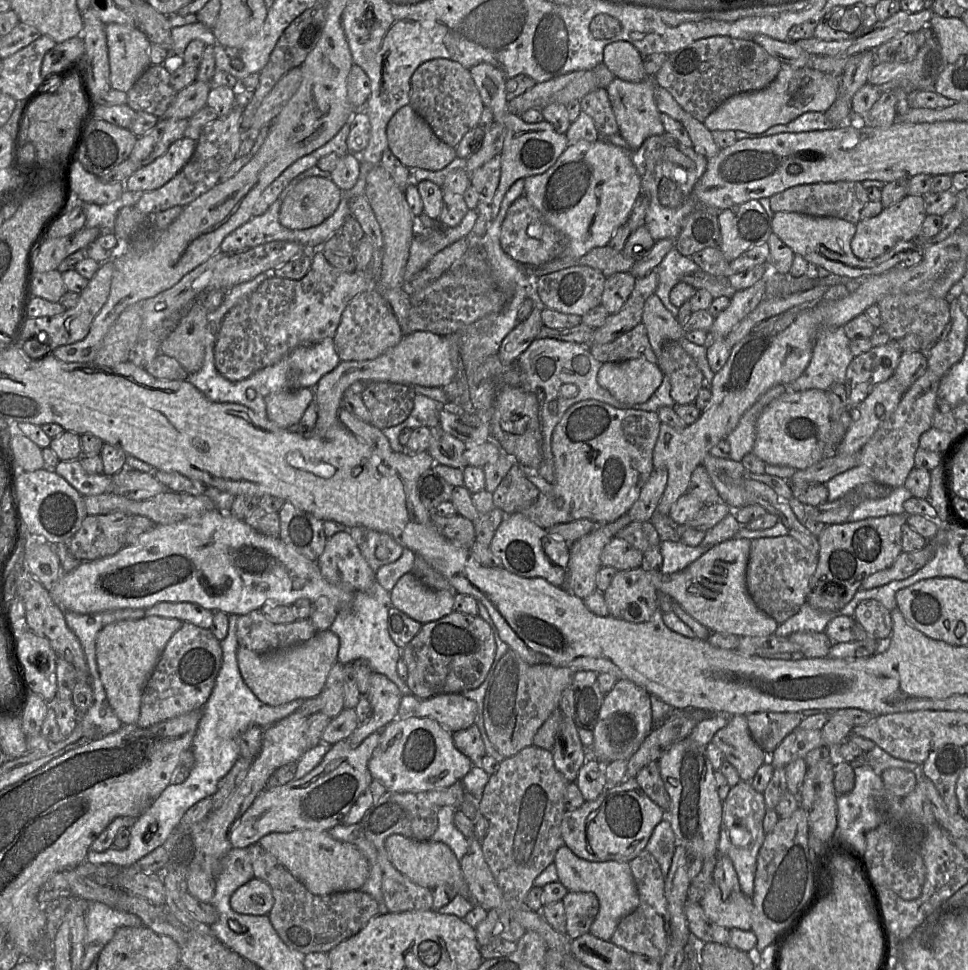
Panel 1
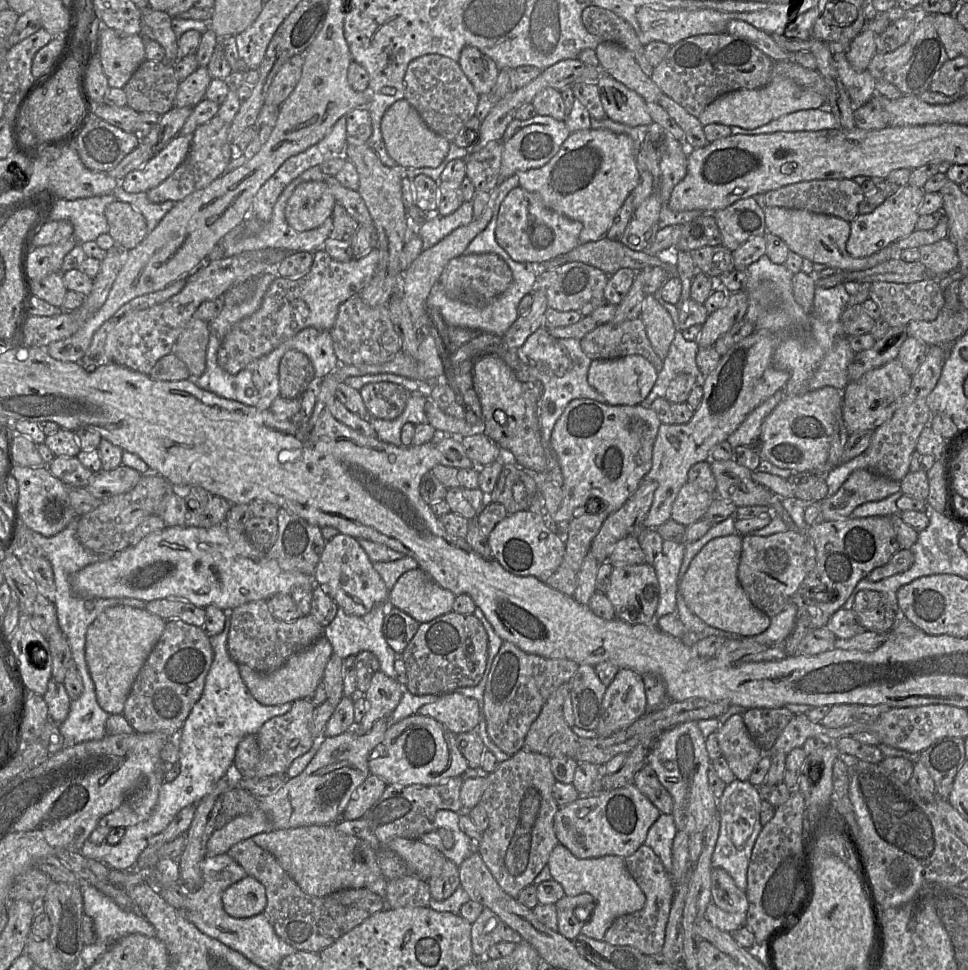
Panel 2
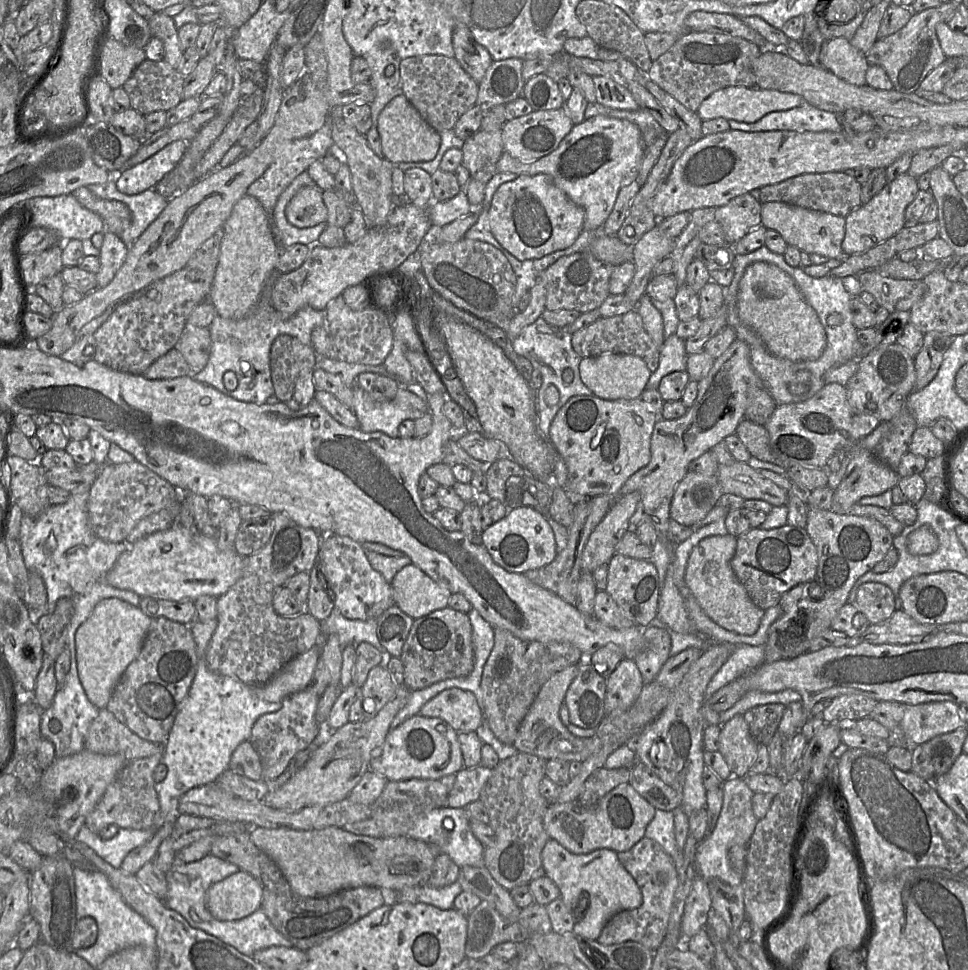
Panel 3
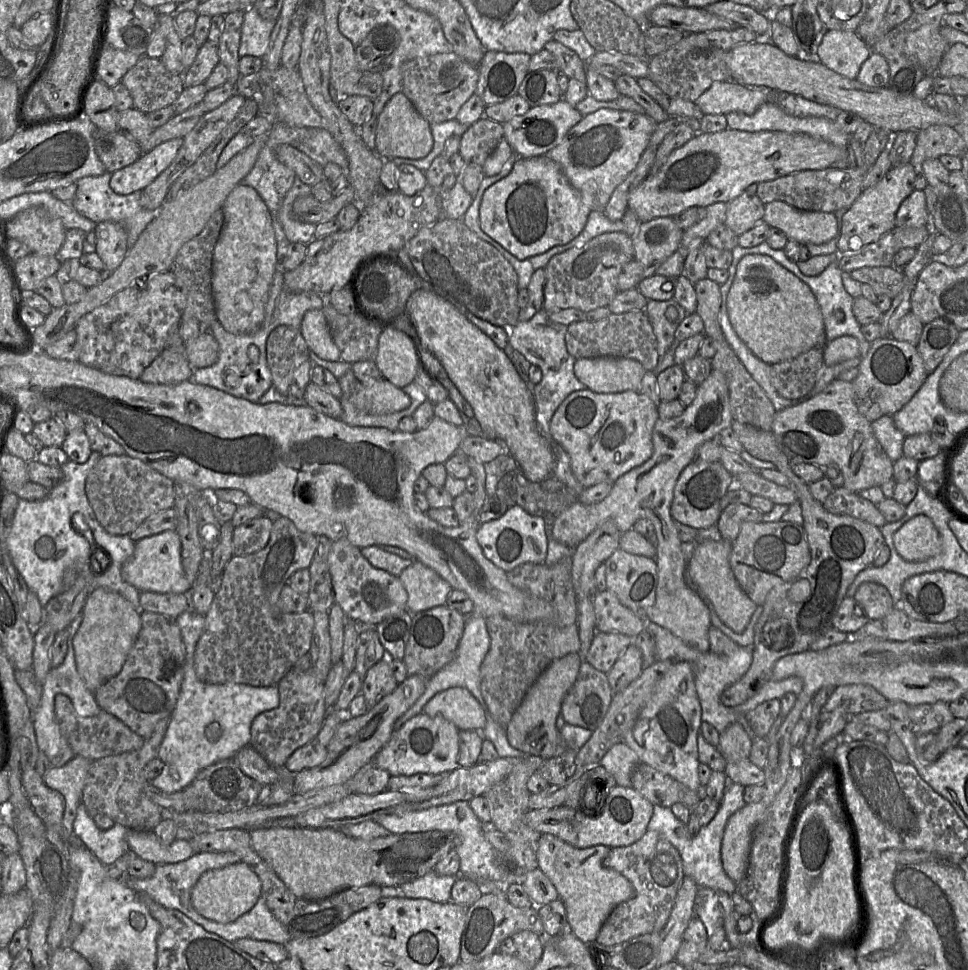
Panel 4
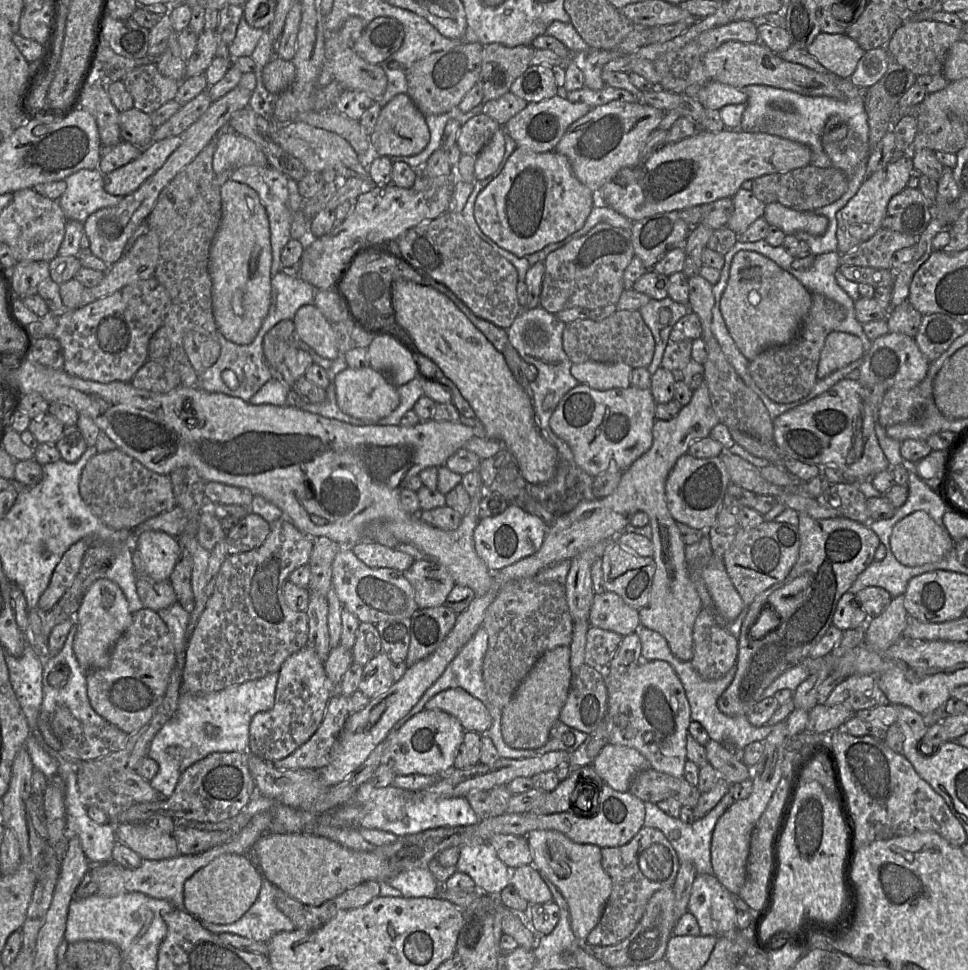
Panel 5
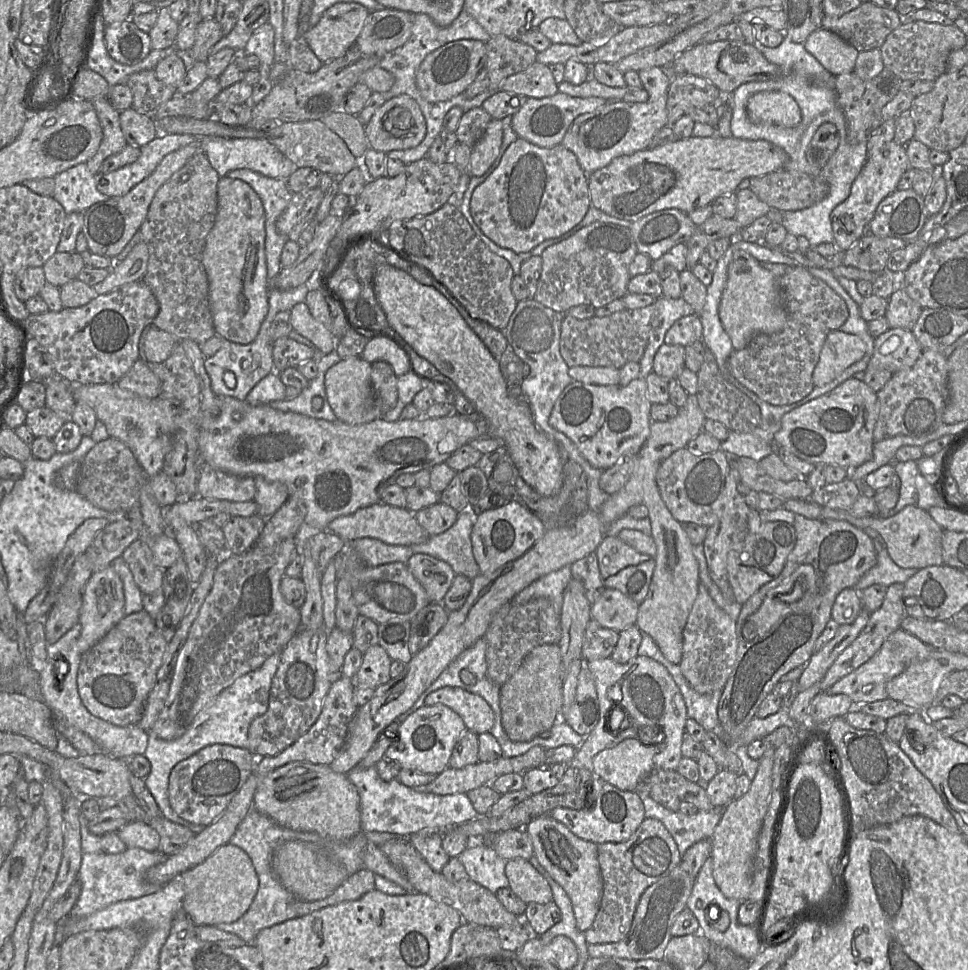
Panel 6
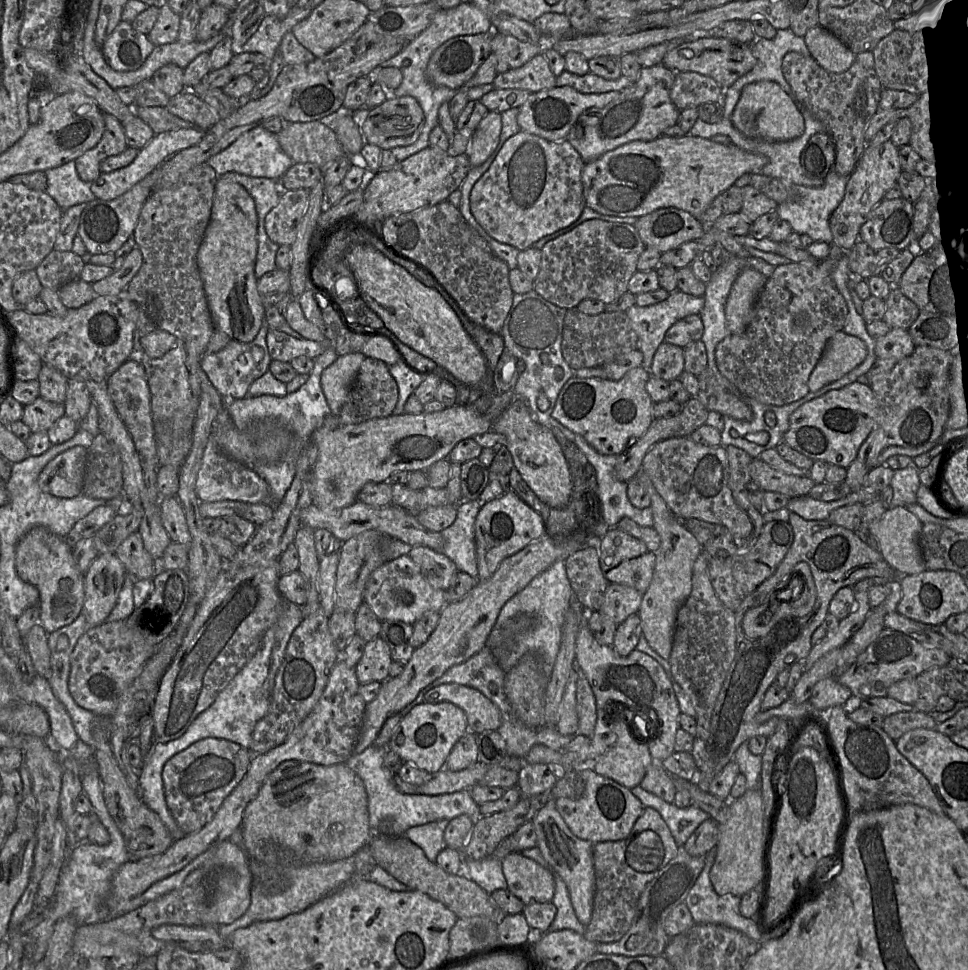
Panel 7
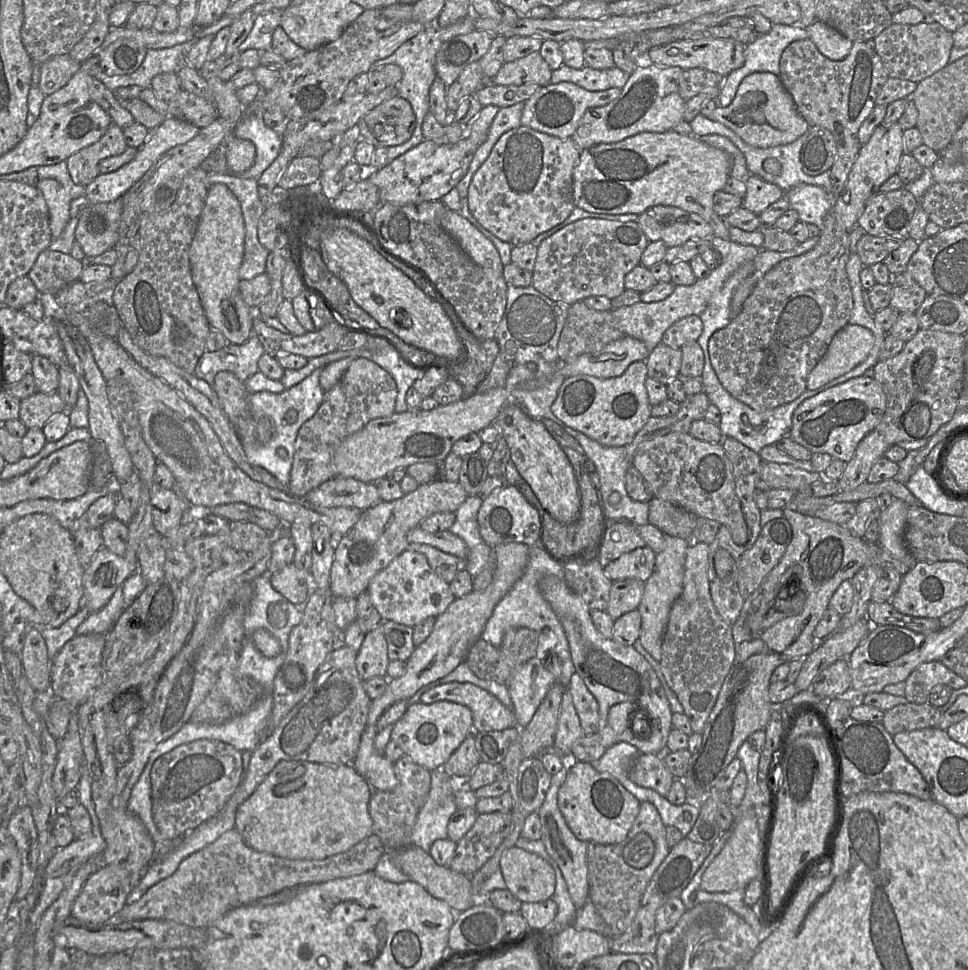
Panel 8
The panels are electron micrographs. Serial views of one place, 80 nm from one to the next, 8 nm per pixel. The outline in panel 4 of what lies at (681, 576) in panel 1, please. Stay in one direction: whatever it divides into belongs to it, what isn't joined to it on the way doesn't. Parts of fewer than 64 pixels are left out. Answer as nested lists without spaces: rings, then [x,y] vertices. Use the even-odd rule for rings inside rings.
[[[721,539],[705,540],[695,548],[688,561],[688,573],[691,580],[696,583],[711,601],[712,606],[720,620],[737,633],[745,631],[757,609],[757,604],[742,590],[730,566],[732,542]]]

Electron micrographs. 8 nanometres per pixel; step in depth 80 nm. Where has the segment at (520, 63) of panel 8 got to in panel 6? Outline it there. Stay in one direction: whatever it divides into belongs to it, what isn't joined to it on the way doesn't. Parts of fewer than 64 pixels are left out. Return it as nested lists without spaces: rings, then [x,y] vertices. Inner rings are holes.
[[[537,61],[525,70],[507,77],[500,84],[499,90],[514,92],[527,98],[545,98],[559,92],[550,68]]]

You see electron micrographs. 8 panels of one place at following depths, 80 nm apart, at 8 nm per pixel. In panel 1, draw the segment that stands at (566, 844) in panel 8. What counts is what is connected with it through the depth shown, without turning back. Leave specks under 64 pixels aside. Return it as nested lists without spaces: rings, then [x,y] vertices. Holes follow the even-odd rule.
[[[566,845],[560,847],[554,862],[558,881],[569,892],[591,892],[599,900],[599,911],[589,933],[602,940],[610,940],[617,925],[625,916],[632,913],[640,903],[629,863],[619,861],[593,862],[576,856]]]

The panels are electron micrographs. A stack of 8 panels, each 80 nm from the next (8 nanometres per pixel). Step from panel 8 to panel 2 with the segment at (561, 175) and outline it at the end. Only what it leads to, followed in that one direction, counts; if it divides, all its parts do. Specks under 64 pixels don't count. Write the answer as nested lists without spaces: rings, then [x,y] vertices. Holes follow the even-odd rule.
[[[521,186],[513,188],[500,204],[495,237],[497,243],[518,262],[541,263],[567,253],[579,245],[582,224],[548,208],[538,195]]]

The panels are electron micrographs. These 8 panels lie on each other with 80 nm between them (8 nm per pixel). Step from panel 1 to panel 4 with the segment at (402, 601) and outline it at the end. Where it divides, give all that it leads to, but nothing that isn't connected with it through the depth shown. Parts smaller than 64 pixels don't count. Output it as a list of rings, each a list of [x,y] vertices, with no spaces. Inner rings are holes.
[[[414,561],[398,577],[407,591],[407,610],[411,614],[446,606],[453,590],[436,571],[419,561]]]

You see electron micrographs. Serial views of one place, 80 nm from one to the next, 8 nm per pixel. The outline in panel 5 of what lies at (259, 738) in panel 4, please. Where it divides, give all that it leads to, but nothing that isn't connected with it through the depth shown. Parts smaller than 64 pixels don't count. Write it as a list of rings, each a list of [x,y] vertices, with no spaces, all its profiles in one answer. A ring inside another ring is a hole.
[[[305,646],[281,665],[272,709],[255,714],[249,726],[249,750],[268,763],[281,760],[307,742],[321,724],[327,704],[334,694],[324,667],[316,652]]]

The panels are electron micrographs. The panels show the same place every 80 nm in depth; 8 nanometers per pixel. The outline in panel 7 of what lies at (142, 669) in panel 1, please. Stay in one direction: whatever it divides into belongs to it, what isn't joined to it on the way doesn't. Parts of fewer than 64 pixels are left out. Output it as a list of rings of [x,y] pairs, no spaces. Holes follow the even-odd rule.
[[[115,553],[98,555],[84,577],[86,630],[99,626],[117,603],[127,571]]]

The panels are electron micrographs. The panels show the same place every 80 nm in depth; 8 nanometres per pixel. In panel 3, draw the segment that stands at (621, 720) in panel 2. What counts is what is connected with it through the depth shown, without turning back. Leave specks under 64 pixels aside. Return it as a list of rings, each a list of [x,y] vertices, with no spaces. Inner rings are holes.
[[[624,657],[607,678],[605,716],[615,710],[626,710],[631,707],[639,697],[643,686],[642,675],[635,660],[633,658]]]

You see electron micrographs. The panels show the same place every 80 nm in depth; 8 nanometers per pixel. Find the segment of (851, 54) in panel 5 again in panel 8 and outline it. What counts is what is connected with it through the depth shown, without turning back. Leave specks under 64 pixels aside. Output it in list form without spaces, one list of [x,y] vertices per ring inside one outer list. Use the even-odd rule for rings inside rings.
[[[818,19],[807,28],[807,32],[819,52],[830,60],[840,61],[851,50],[853,42],[850,39]]]

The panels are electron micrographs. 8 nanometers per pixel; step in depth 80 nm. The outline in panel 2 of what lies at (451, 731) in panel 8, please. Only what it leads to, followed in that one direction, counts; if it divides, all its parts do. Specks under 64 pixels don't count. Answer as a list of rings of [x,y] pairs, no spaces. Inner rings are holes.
[[[415,714],[390,724],[383,742],[377,746],[376,752],[369,758],[368,767],[370,774],[380,777],[387,784],[429,786],[440,784],[450,777],[462,776],[468,769],[468,762],[457,746],[454,733],[432,717]]]

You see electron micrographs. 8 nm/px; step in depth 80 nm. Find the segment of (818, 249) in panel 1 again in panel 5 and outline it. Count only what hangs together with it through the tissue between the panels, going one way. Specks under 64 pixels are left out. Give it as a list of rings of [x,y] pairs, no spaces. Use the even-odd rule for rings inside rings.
[[[780,203],[767,204],[762,217],[769,226],[779,227],[786,235],[806,232],[820,236],[826,232],[829,223],[826,216],[796,211]]]

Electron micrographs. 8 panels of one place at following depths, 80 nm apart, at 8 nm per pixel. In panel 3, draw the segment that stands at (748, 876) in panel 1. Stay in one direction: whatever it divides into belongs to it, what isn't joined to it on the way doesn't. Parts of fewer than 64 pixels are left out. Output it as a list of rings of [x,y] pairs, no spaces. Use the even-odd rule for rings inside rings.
[[[732,776],[723,782],[723,804],[717,824],[713,831],[696,847],[695,863],[697,875],[709,881],[718,878],[732,886],[742,886],[744,873],[732,869],[729,863],[729,849],[734,845],[748,846],[759,819],[752,809],[754,792],[748,787],[743,778]]]

